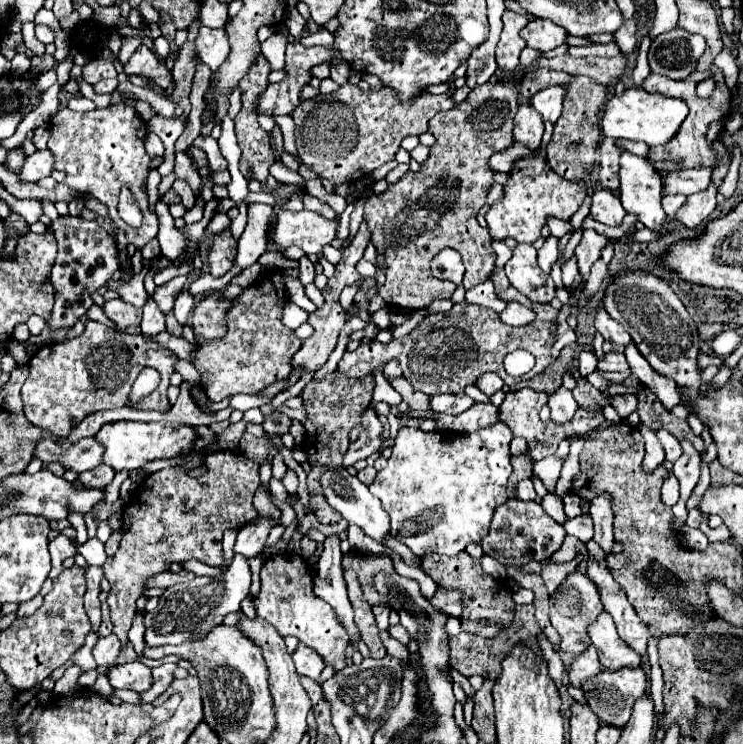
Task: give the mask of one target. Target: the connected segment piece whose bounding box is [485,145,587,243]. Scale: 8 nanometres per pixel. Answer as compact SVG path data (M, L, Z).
M541 145L537 151L513 163L507 183L503 185L503 199L493 203L485 215L487 231L491 239L503 241L507 237L515 239L517 243L533 243L541 237L541 227L547 223L549 217L556 217L569 221L579 209L587 195L587 189L565 177L553 173L545 161L545 147Z

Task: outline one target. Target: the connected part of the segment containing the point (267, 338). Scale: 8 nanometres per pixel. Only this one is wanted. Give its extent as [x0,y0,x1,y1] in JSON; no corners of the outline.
[193,271,303,401]

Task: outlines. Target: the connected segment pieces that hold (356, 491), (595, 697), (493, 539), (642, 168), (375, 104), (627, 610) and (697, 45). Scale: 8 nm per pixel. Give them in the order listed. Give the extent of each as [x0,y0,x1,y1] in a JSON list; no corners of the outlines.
[[321,469,389,543],[581,667,647,727],[481,499,565,565],[619,151,673,237],[293,83,455,183],[587,555,649,655],[649,29,703,81]]

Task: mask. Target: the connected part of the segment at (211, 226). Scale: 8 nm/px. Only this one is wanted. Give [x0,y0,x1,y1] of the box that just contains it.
[206,212,231,233]

